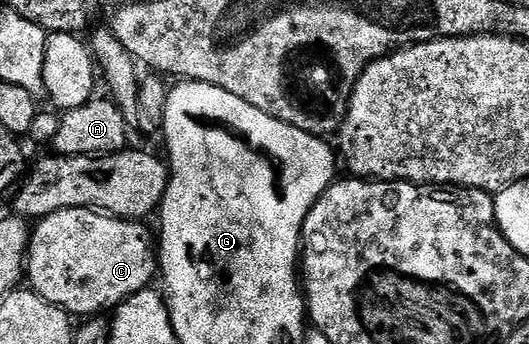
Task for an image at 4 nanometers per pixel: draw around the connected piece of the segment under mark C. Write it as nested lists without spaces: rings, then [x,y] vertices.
[[[67,208],[47,215],[32,227],[29,236],[28,285],[43,300],[73,316],[97,316],[112,311],[139,291],[150,289],[152,282],[149,281],[158,277],[159,254],[155,249],[155,238],[141,226],[144,225],[137,220],[114,218],[111,214],[83,208]]]

